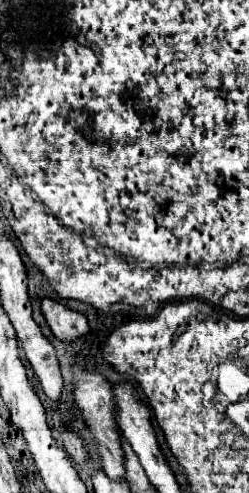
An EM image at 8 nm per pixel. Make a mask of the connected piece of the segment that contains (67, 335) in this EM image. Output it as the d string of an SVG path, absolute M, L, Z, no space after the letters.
M45 298L41 302L41 312L51 328L51 334L63 342L73 342L89 332L87 318L81 312L67 310L63 304Z

